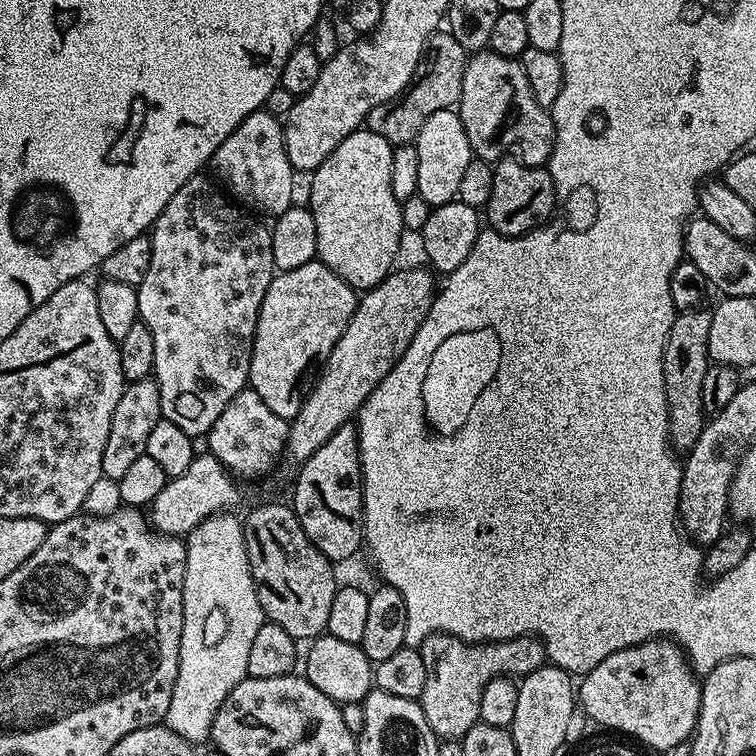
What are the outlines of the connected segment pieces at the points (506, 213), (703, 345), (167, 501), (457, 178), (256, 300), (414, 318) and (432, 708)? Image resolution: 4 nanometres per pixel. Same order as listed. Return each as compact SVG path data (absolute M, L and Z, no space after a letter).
M505 158L495 161L492 173L494 187L486 205L486 224L491 231L503 236L524 236L553 215L556 191L547 167L531 168L518 159Z
M704 306L677 311L674 322L670 326L670 334L666 334L664 347L664 385L668 399L668 439L671 447L687 450L698 442L706 423L706 413L702 406L702 378L706 378L706 370L710 367L708 358L708 339L710 338L710 322L712 313Z
M197 454L192 459L192 464L186 466L182 474L169 479L167 488L162 490L158 498L150 505L150 523L153 528L164 532L167 536L187 537L192 529L200 525L200 521L216 515L218 512L227 512L240 500L240 488L235 484L233 473L227 471L216 462L215 456L211 454Z
M447 108L438 110L422 122L414 141L418 150L418 190L417 196L426 198L430 205L448 204L456 199L458 186L466 174L466 166L473 160L472 147L466 138L459 111Z
M204 174L192 176L190 182L166 202L166 210L158 214L150 229L152 245L146 278L135 285L139 323L147 326L154 338L152 370L158 386L160 415L193 438L207 437L230 398L248 384L258 314L276 272L269 225L233 202L209 180Z
M393 271L389 279L382 281L377 288L367 289L366 294L359 297L352 321L346 326L344 336L338 338L334 350L330 350L310 391L305 395L304 407L298 410L295 421L288 425L286 452L289 457L292 455L296 462L308 460L310 454L314 454L314 450L318 450L318 446L322 446L326 438L334 434L334 430L338 430L355 417L360 407L366 402L368 393L374 390L378 382L382 382L386 374L390 374L390 370L400 361L402 354L406 354L406 346L414 338L416 328L422 326L424 314L432 308L433 273L428 272Z
M446 632L430 634L420 644L422 662L426 662L426 686L418 701L422 714L426 714L426 722L430 722L430 730L441 741L460 740L475 724L481 723L479 706L482 692L486 684L499 676L523 678L531 672L544 667L544 642L539 636L515 636L509 640L489 640L483 644L469 644L467 640L459 640Z

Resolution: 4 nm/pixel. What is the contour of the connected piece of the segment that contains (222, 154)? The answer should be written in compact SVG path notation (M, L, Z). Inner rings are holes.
M268 111L250 113L236 127L234 134L230 134L230 138L226 138L222 146L218 146L218 150L212 155L210 168L216 171L215 179L245 209L253 213L275 218L293 207L292 175L294 175L294 169L284 146L284 126Z

